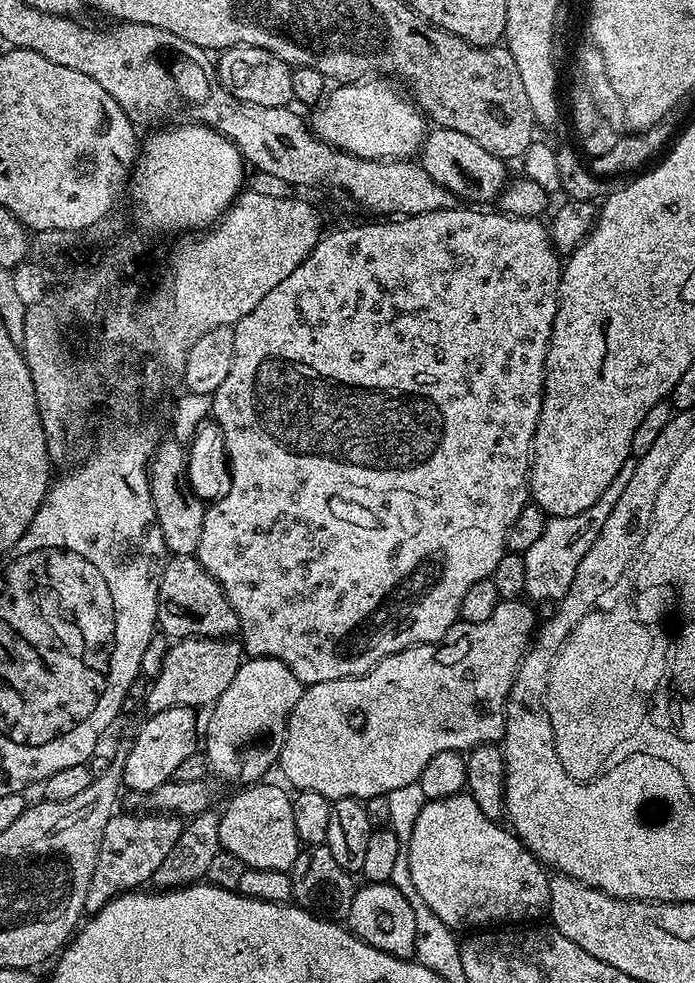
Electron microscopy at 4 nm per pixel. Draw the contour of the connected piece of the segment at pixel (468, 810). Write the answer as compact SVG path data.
M463 792L425 801L422 813L415 819L411 837L406 841L406 851L416 891L435 916L446 922L448 928L480 928L498 921L516 924L527 921L524 920L526 918L543 917L548 911L551 877L543 863L524 847L515 833L497 821L486 818L471 793Z

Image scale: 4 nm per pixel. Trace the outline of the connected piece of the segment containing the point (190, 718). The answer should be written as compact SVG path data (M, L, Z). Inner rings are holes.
M172 708L162 710L147 717L144 725L131 737L126 751L122 756L122 784L137 794L143 794L162 786L167 780L173 779L178 766L185 758L190 758L198 750L197 713L191 708Z

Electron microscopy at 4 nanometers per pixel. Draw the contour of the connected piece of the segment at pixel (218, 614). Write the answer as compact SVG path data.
M172 556L165 563L158 586L156 622L161 633L177 641L188 637L222 640L235 637L240 630L238 614L234 614L222 586L195 556Z

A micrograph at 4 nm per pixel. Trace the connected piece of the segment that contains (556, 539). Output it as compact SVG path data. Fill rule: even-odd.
M628 459L622 466L622 470L618 470L614 482L606 486L602 498L598 498L598 502L594 502L590 510L582 510L582 514L573 516L551 517L546 530L542 530L542 535L535 540L534 546L530 546L530 550L522 553L526 562L524 591L533 601L559 602L568 593L570 582L574 582L574 574L578 574L578 562L582 562L584 555L590 551L593 542L600 536L600 530L606 518L610 518L610 510L614 510L618 498L622 498L622 490L626 490L626 485L630 482L635 469L636 460Z

